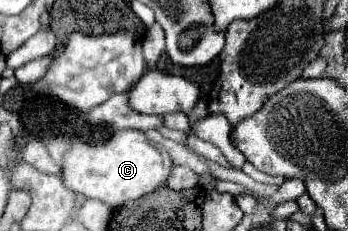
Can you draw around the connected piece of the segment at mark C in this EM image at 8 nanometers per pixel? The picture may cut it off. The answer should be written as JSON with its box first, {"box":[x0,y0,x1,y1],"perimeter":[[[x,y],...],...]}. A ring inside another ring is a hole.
{"box":[62,130,172,206],"perimeter":[[[118,130],[100,144],[86,144],[74,138],[70,150],[62,158],[62,184],[86,198],[96,198],[108,206],[122,206],[128,200],[138,200],[164,186],[170,168],[172,160],[166,150],[148,140],[144,132]]]}

